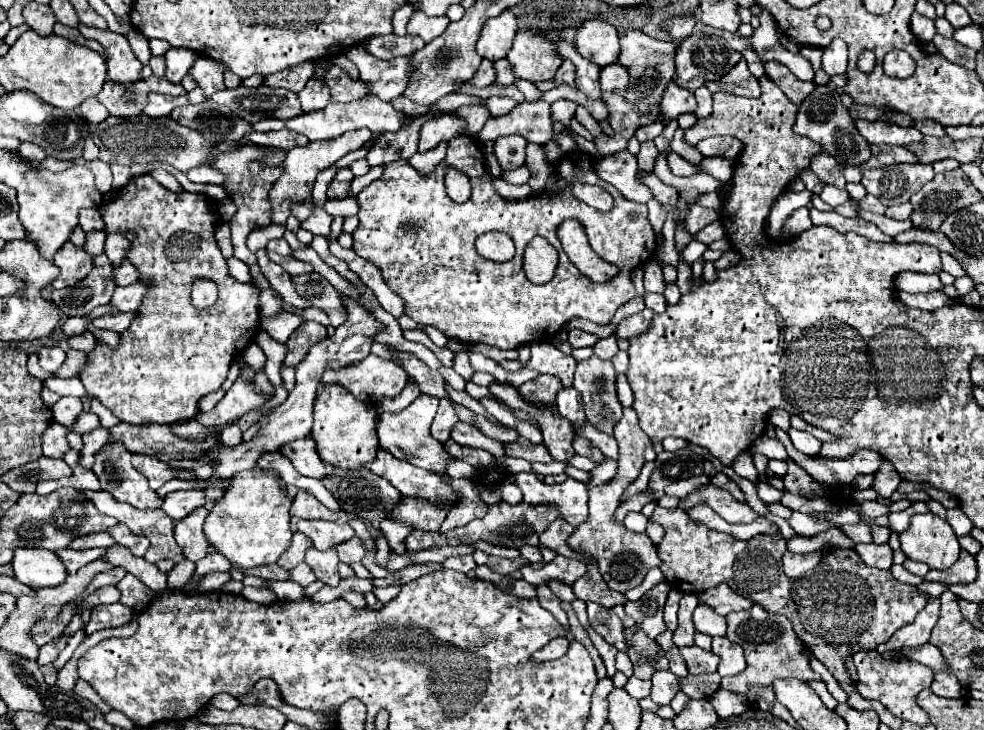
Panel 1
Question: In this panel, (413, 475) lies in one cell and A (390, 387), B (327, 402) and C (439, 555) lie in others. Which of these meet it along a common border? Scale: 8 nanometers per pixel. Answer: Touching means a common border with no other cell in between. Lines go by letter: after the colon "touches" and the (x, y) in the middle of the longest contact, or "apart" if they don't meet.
A: apart
B: touches (373, 459)
C: apart

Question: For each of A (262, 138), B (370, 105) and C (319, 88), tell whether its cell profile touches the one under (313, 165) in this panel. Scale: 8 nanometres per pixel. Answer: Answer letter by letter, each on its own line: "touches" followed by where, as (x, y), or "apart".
A: touches (298, 146)
B: touches (345, 133)
C: apart

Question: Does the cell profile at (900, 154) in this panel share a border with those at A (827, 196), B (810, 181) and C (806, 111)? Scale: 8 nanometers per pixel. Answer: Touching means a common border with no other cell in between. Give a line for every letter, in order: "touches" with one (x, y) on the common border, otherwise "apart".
A: apart
B: apart
C: touches (870, 156)

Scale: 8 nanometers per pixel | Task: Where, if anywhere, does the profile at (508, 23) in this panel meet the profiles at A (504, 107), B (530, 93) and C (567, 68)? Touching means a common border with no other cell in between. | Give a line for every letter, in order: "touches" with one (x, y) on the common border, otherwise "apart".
A: apart
B: apart
C: apart

